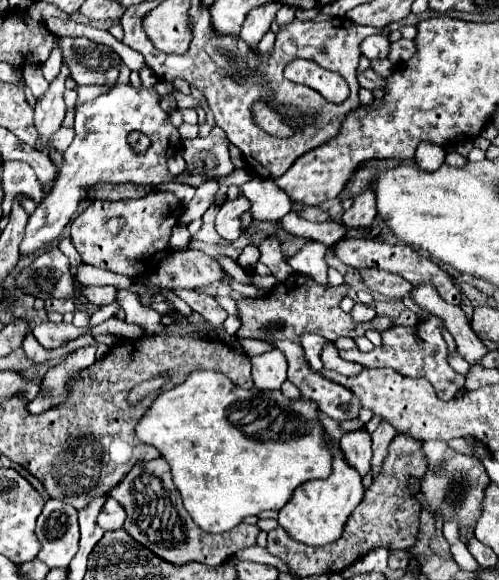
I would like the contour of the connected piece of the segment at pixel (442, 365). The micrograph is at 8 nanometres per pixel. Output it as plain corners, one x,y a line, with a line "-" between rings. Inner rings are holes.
430,317
424,323
418,323
414,327
394,327
392,331
386,331
382,335
382,347
376,347
370,353
362,353
358,349
352,351
340,351
340,357
344,361
352,361
358,363
362,367
374,369
374,367
390,367
394,371
398,371
404,377
424,377
432,383
432,387
436,389
436,395
444,401
449,401
456,397
456,393
464,387
464,377
460,373
456,373
448,361
448,347
446,341
442,339
442,319
438,317

